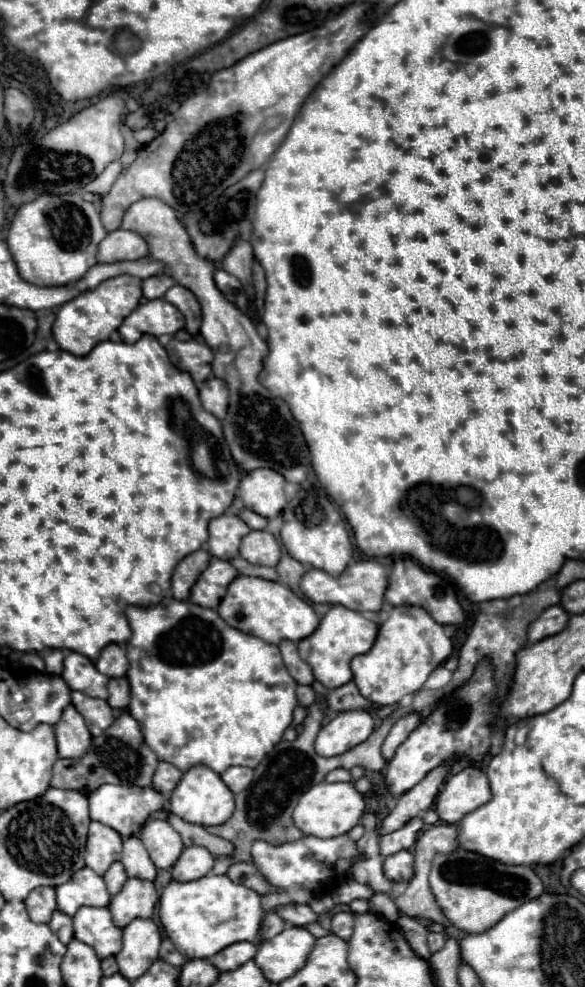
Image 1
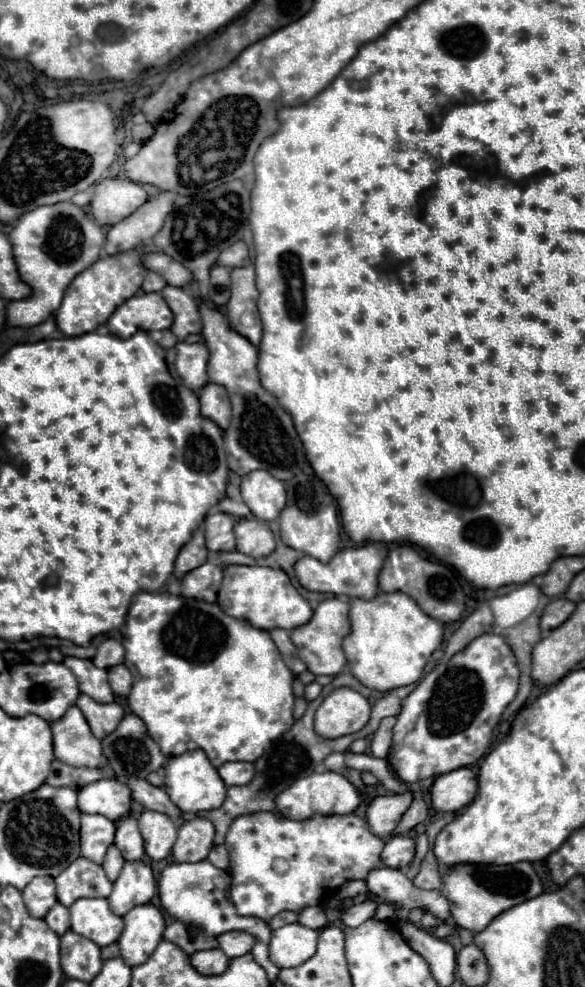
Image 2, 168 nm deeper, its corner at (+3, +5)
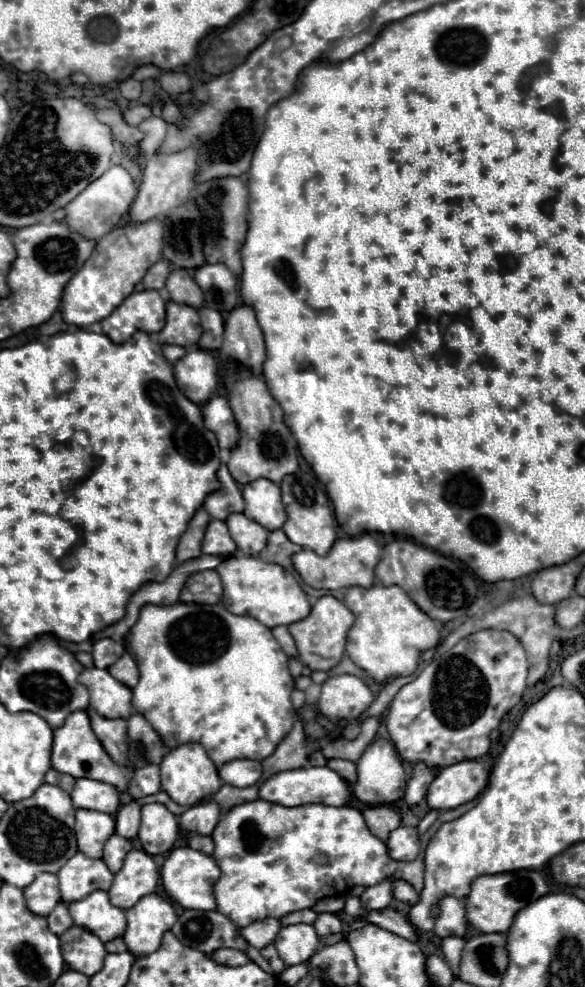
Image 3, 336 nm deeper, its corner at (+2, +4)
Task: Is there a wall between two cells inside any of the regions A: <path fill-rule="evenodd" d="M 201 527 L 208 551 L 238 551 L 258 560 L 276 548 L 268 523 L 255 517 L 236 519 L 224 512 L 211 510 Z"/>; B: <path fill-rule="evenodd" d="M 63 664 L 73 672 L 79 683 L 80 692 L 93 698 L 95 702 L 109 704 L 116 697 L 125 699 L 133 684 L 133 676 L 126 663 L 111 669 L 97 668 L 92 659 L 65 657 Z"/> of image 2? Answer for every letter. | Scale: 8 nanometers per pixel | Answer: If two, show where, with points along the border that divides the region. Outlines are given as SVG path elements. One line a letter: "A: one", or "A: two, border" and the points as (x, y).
A: two, border (237, 519), (232, 527), (236, 550)
B: two, border (108, 669), (108, 683), (116, 696)

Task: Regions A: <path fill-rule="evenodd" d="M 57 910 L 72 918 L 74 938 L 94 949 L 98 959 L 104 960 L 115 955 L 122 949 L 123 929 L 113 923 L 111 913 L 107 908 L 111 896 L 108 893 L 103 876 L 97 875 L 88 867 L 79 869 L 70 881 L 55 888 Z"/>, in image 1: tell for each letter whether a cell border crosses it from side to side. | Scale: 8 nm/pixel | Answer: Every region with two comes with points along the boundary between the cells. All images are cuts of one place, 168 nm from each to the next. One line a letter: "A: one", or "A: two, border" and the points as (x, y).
A: two, border (106, 908), (104, 906), (85, 905), (72, 917)

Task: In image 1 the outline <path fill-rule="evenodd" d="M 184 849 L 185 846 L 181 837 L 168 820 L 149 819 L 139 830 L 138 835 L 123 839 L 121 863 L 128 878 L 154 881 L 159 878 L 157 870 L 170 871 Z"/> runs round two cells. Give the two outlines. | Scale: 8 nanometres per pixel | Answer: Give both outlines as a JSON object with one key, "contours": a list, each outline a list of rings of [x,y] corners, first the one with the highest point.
{"contours":[[[[147,820],[138,834],[157,870],[171,870],[185,846],[168,820]]],[[[138,835],[123,839],[121,863],[128,878],[154,881],[158,871]]]]}

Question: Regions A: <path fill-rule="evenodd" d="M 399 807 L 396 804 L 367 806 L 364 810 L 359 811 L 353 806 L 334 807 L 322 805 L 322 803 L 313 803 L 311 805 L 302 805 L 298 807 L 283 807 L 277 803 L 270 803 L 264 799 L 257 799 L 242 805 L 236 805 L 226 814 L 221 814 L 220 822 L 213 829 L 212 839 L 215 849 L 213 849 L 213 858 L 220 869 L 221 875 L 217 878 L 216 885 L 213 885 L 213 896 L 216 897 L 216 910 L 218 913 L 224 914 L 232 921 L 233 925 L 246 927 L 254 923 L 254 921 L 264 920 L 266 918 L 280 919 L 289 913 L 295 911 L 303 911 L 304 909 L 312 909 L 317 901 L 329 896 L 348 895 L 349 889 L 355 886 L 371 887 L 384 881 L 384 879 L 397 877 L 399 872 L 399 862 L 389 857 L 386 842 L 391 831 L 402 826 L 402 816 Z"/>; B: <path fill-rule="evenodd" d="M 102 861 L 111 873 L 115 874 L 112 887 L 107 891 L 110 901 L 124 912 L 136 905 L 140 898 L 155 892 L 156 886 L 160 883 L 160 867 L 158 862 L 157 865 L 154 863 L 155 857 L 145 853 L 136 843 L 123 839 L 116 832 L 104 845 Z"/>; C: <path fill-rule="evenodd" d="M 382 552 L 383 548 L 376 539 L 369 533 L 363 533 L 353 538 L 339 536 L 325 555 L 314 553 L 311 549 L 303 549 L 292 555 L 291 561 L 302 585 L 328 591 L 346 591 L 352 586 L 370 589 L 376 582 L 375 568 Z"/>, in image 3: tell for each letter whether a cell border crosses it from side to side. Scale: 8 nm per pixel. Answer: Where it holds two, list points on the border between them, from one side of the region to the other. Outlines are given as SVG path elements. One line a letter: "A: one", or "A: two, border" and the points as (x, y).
A: two, border (361, 811), (364, 824), (384, 841)
B: two, border (137, 846), (123, 858), (123, 863), (115, 874)
C: one

